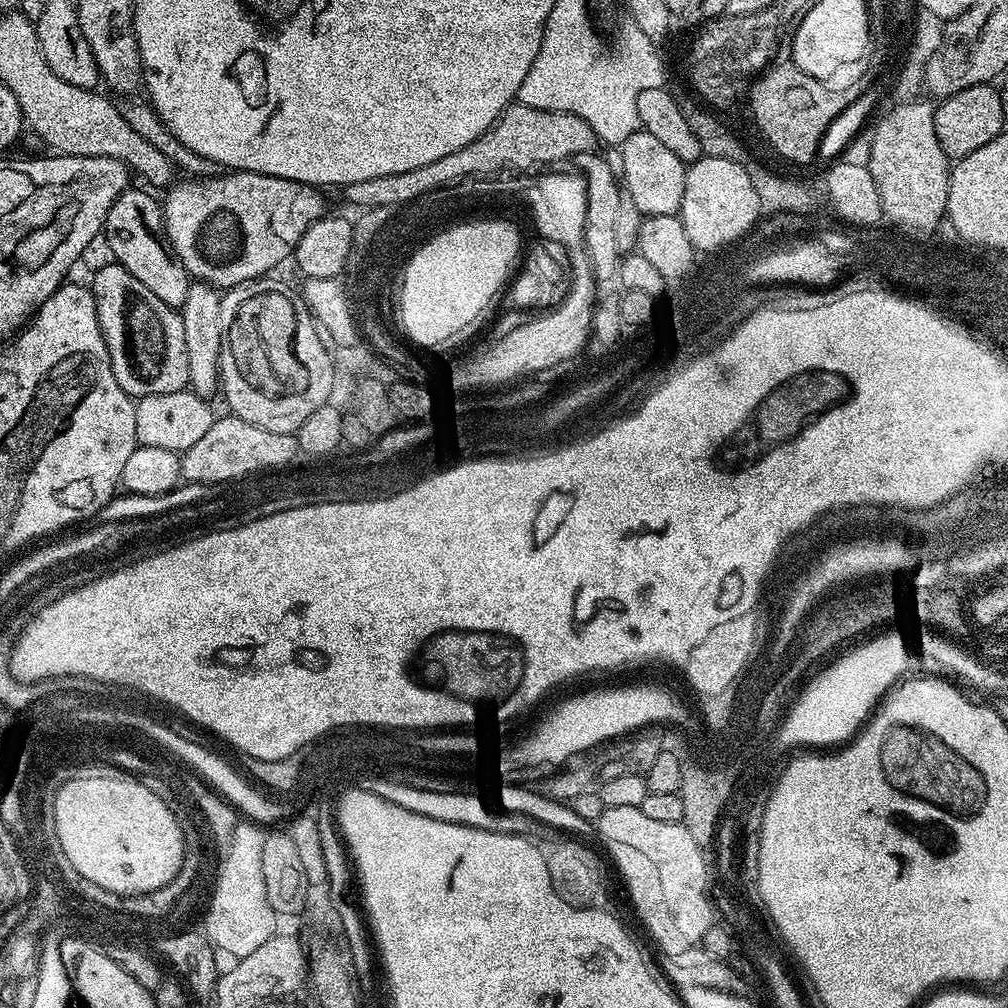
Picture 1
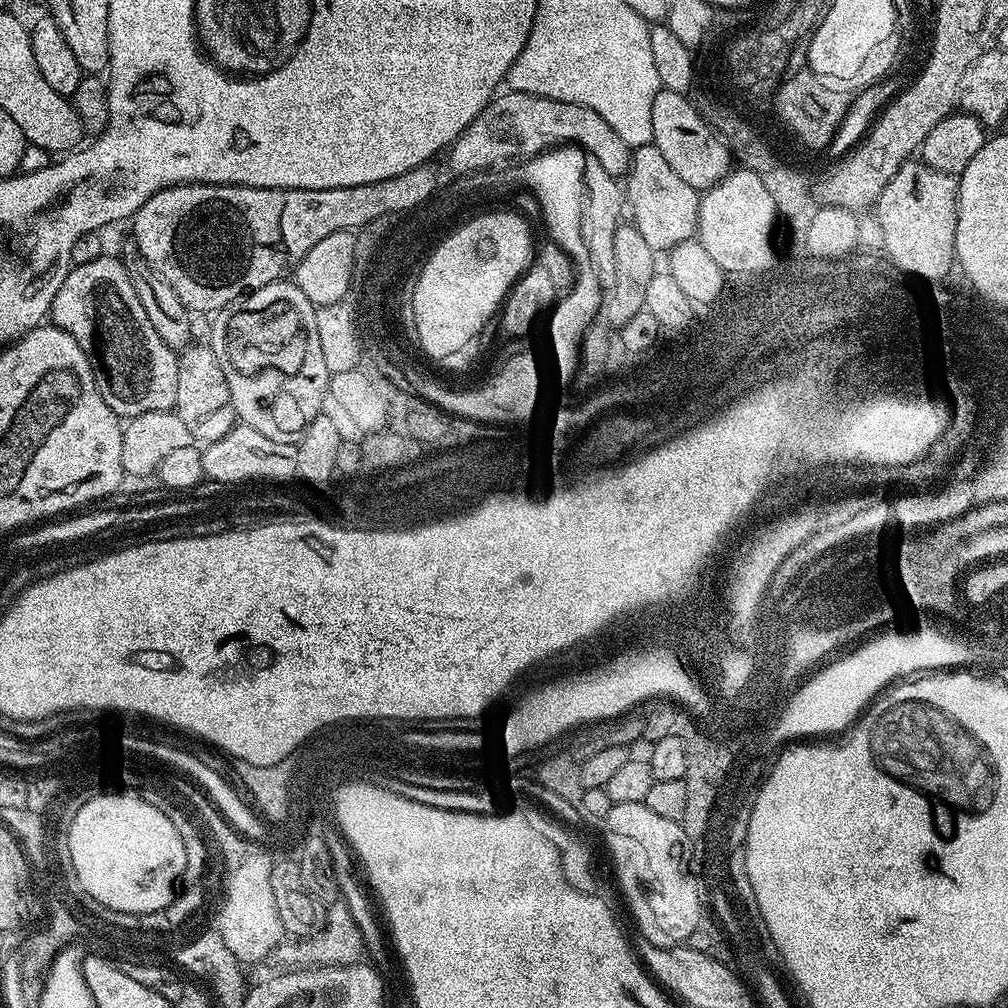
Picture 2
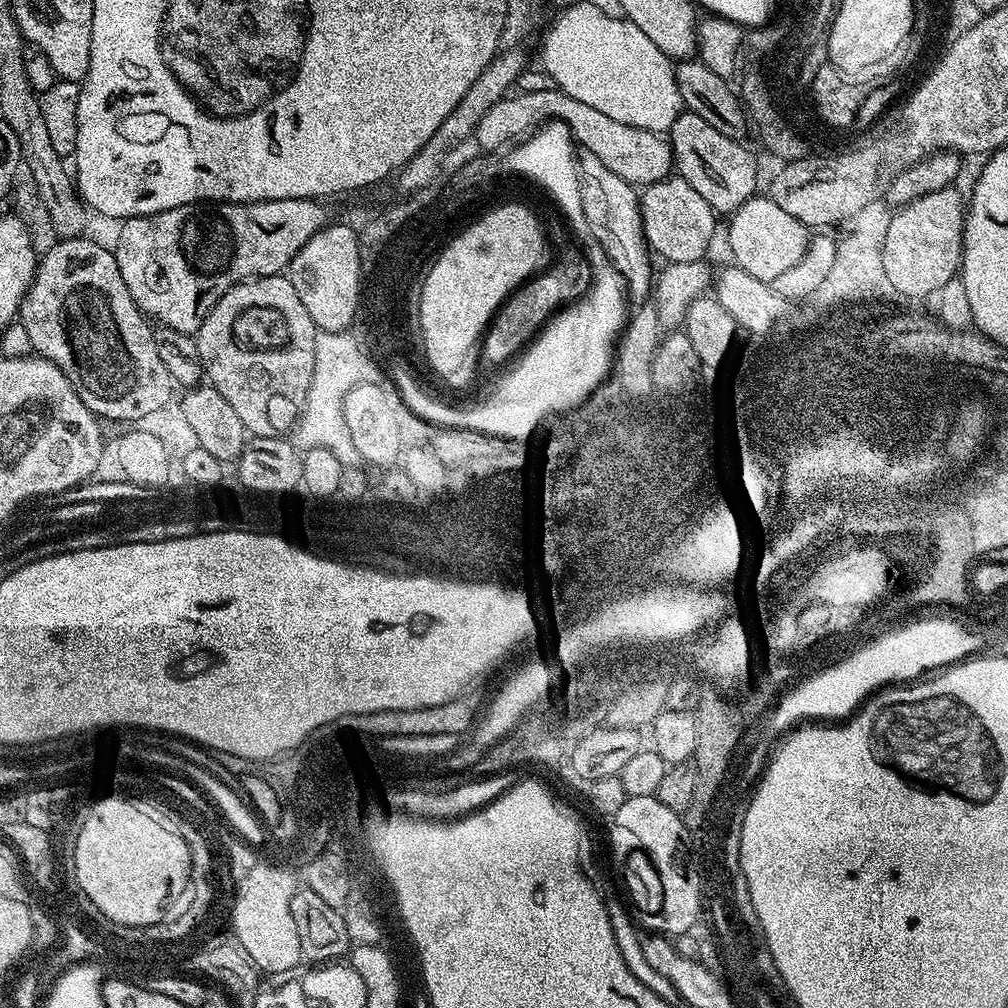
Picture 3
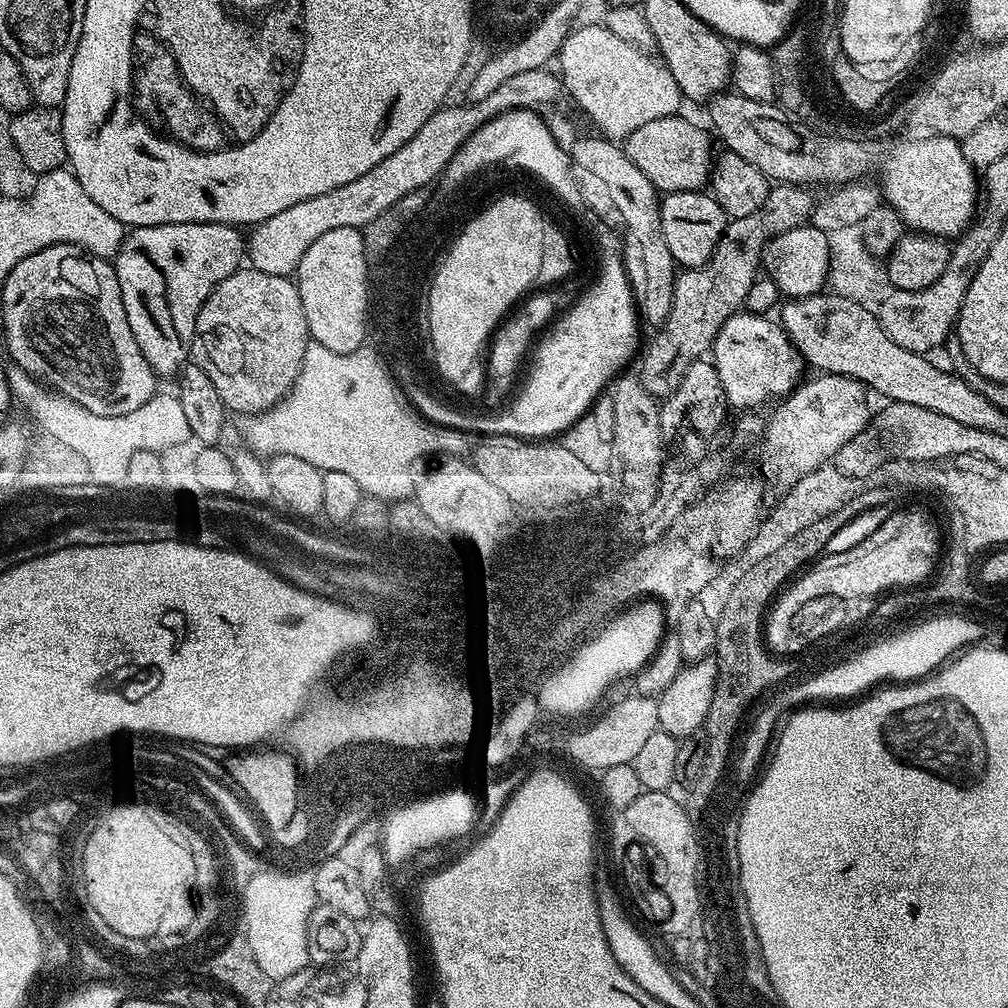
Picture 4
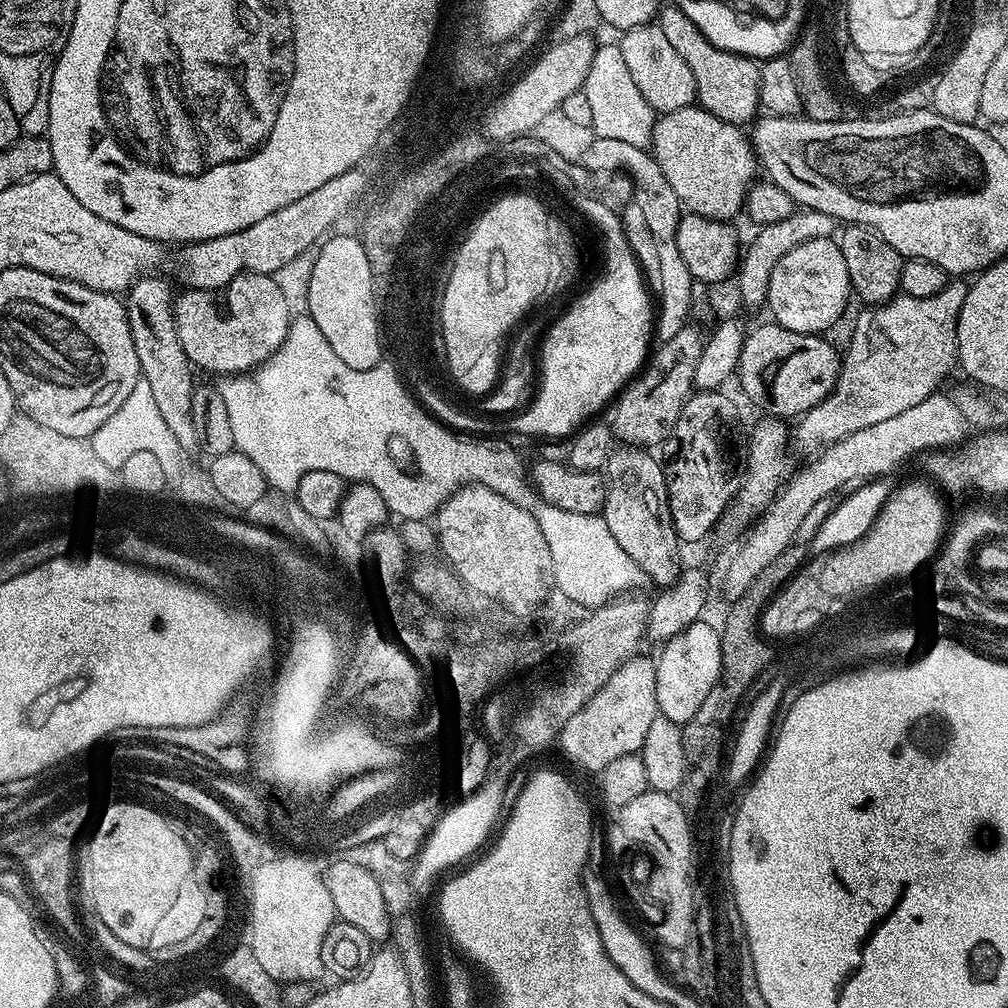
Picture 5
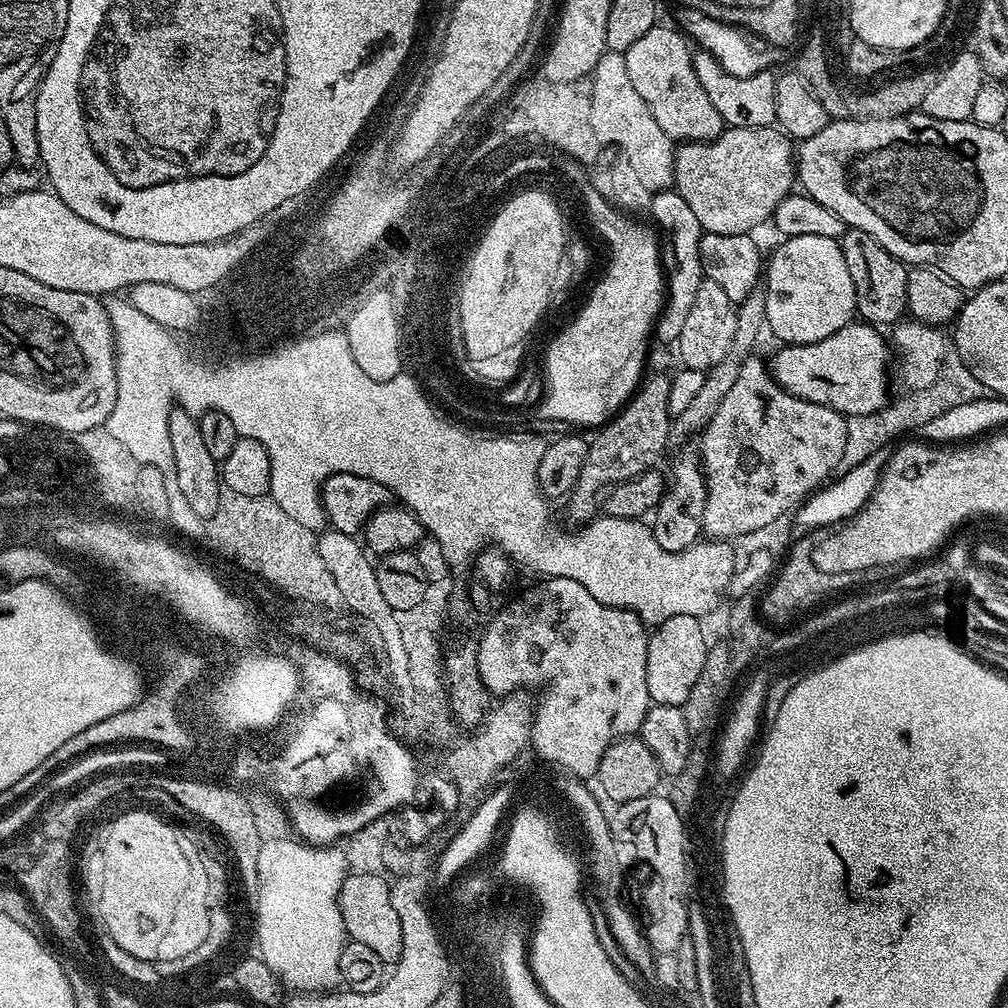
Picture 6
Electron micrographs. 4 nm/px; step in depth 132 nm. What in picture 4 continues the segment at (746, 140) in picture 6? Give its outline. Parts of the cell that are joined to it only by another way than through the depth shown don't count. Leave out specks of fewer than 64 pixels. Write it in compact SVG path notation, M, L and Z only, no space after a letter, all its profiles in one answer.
M675 114L654 118L654 122L638 126L638 130L634 130L634 134L630 134L622 144L630 162L634 162L634 166L638 166L638 170L642 170L646 178L650 178L650 182L660 194L701 191L712 175L713 137L708 137L698 125L683 120L681 116Z

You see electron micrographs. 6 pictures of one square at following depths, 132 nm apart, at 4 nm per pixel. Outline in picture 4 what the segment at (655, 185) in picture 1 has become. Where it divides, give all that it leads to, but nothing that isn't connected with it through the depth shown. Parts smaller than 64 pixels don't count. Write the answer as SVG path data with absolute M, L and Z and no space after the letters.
M707 191L670 192L661 199L662 238L681 269L701 268L714 254L729 217Z

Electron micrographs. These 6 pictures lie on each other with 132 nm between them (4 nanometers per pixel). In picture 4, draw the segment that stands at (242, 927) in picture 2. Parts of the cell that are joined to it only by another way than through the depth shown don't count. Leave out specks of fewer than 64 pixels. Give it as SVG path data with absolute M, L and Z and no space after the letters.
M276 872L271 873L268 876L257 876L252 880L249 888L248 897L248 924L252 924L252 942L253 949L258 953L258 959L263 962L262 969L265 974L268 974L275 982L288 982L293 979L297 974L305 971L304 964L309 963L308 959L308 919L311 918L312 912L318 907L318 901L316 898L316 891L312 885L311 875L305 874L303 876L295 876L292 874L278 874Z

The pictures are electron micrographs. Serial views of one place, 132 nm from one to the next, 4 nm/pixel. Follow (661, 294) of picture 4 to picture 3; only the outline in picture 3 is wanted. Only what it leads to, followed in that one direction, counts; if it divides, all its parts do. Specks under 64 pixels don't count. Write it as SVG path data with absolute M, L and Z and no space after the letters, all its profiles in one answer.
M580 148L578 163L582 176L595 179L607 201L608 220L600 220L600 224L596 224L596 232L593 235L604 247L604 253L612 259L612 265L618 270L618 274L622 274L626 292L636 292L636 296L642 296L647 301L654 292L654 268L652 272L653 257L650 255L648 239L644 236L637 189L622 178L618 178L614 170L606 170L606 166L602 166L594 150Z

